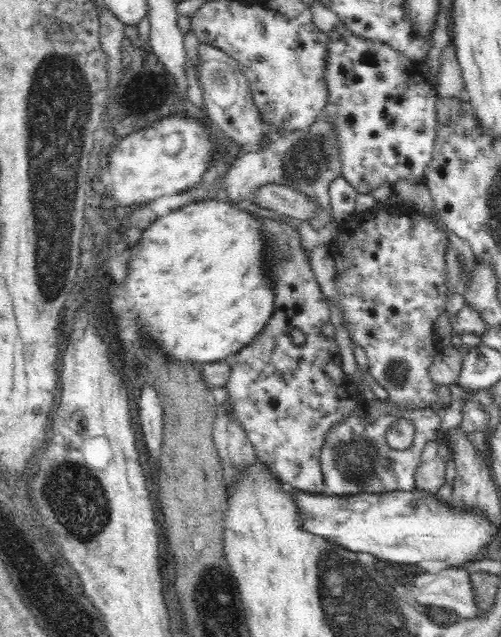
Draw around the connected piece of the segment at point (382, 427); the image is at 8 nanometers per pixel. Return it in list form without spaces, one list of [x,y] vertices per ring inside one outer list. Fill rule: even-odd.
[[[365,399],[356,406],[354,414],[341,427],[330,432],[330,438],[322,458],[326,477],[325,494],[328,496],[352,496],[370,493],[416,490],[416,474],[423,460],[425,448],[443,439],[441,409],[432,407],[416,412],[399,413],[393,406],[380,399]],[[398,420],[407,420],[414,431],[408,448],[396,450],[390,446],[386,434]]]

